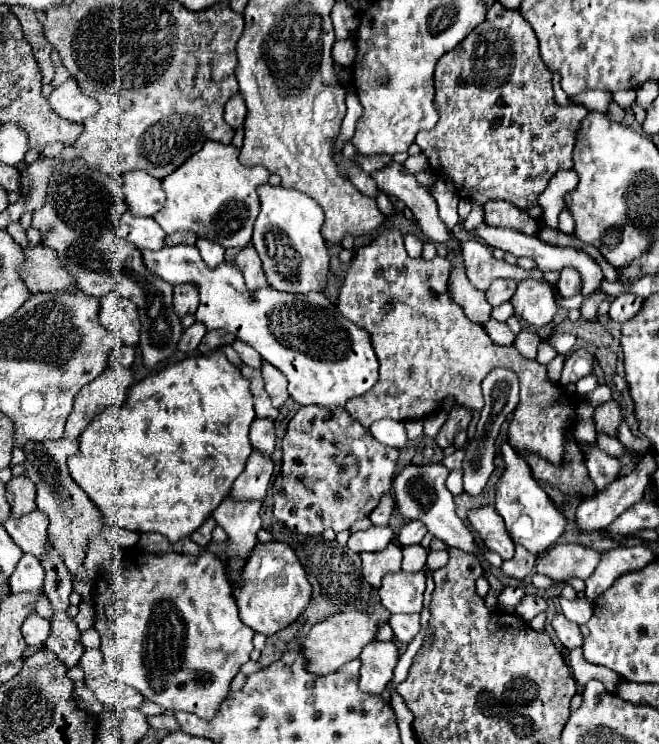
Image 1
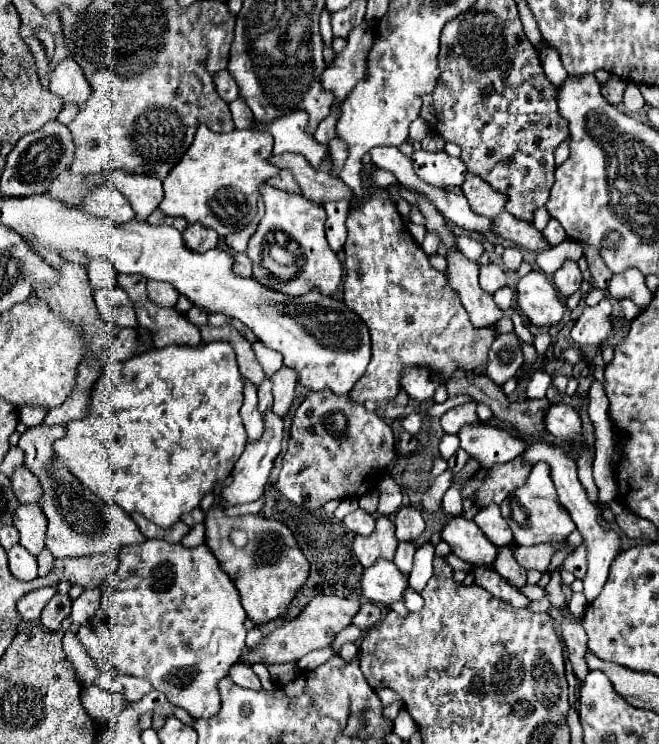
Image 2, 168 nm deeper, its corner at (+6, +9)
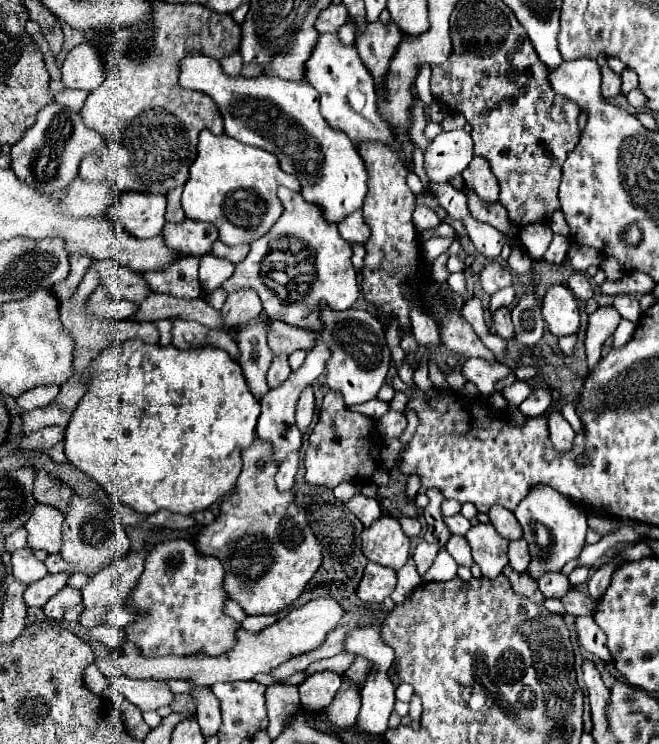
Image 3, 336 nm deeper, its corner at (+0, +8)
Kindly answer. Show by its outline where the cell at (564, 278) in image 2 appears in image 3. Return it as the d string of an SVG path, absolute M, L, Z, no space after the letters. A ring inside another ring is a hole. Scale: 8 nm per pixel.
M572 272L566 280L570 292L578 298L578 300L588 300L592 298L592 284L588 280L588 276L584 272Z

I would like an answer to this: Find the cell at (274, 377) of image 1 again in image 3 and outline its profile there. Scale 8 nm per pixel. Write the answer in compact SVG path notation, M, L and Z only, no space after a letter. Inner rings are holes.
M306 386L300 392L300 398L296 402L296 424L302 432L310 426L312 414L314 414L314 392L312 392L312 386Z

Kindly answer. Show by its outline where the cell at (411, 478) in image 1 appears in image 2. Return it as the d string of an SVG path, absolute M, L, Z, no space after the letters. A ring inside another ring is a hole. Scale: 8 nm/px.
M450 517L442 527L442 539L450 545L452 553L472 565L492 565L498 555L498 547L484 539L480 527L464 517Z

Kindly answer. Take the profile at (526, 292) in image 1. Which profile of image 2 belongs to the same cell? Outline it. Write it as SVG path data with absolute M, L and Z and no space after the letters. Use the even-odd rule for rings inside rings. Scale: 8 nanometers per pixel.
M540 271L524 275L518 283L518 307L536 327L552 327L564 317L564 303L554 285Z

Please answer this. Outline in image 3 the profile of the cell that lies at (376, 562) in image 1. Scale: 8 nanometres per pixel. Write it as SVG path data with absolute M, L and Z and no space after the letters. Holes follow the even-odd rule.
M382 516L362 532L362 552L376 564L398 570L408 560L408 548L410 540L394 516Z

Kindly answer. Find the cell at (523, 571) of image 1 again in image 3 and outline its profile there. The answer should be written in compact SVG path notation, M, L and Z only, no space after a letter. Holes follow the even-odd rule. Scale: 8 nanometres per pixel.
M510 566L504 568L504 576L510 580L514 592L518 592L520 596L526 596L528 600L534 600L536 604L542 604L544 602L544 596L542 592L538 590L538 584L534 578L530 578L528 574L518 574L514 572Z

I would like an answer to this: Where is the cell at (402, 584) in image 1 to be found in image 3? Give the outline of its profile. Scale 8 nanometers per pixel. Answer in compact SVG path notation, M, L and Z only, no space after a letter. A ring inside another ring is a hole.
M368 562L364 570L364 578L358 586L358 598L364 604L380 604L396 590L396 582L398 582L398 576L394 568Z

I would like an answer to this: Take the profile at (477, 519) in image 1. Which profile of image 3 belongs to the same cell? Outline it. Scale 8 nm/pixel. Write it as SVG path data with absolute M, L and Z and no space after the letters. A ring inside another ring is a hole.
M494 506L494 508L490 508L488 518L490 518L490 524L498 530L498 534L502 538L506 538L506 540L522 538L522 528L510 510L506 510L502 506Z

